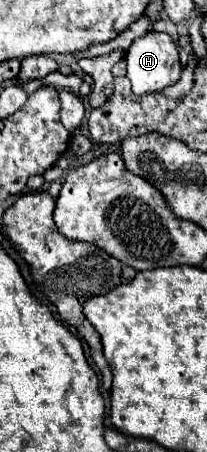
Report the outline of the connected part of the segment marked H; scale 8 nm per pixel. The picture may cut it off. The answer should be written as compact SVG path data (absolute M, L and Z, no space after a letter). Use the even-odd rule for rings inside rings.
M146 33L140 39L134 39L126 53L128 63L128 79L132 81L132 93L134 95L148 95L158 93L164 87L174 85L182 75L182 65L178 59L178 47L166 33Z

